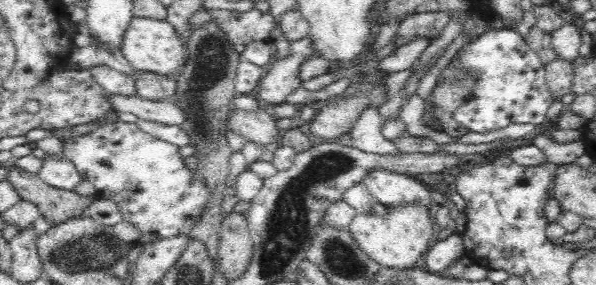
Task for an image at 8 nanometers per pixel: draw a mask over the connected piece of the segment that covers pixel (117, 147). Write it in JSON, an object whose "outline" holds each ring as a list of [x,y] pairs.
{"outline":[[[117,120],[101,125],[86,135],[66,139],[58,158],[70,162],[83,179],[89,180],[95,187],[98,198],[113,200],[119,207],[124,221],[136,228],[138,236],[144,236],[151,242],[189,233],[193,224],[198,221],[208,197],[206,186],[196,176],[196,172],[187,170],[178,149],[170,142],[143,132],[136,123]]]}

